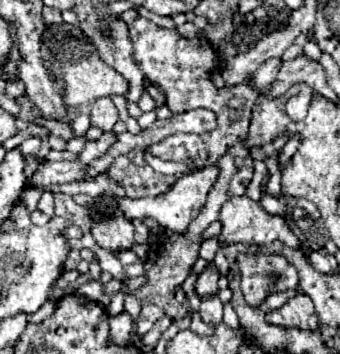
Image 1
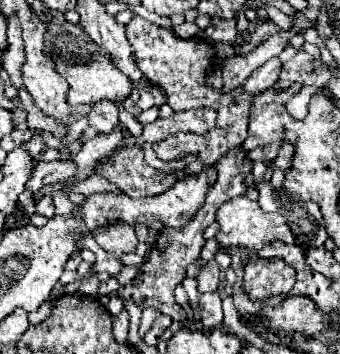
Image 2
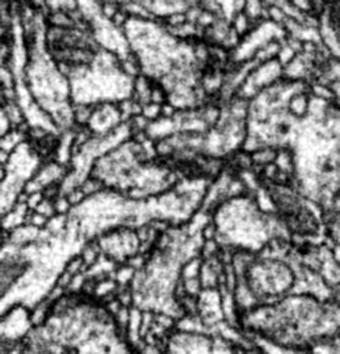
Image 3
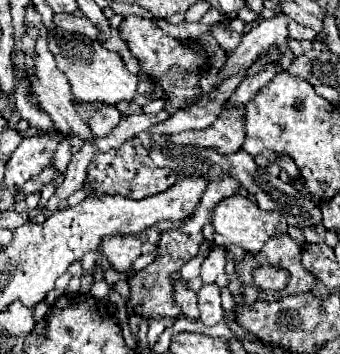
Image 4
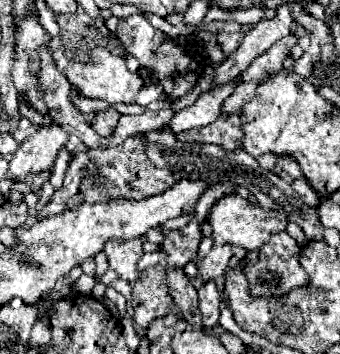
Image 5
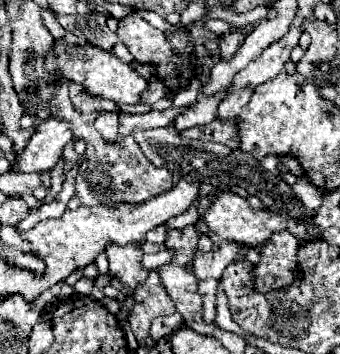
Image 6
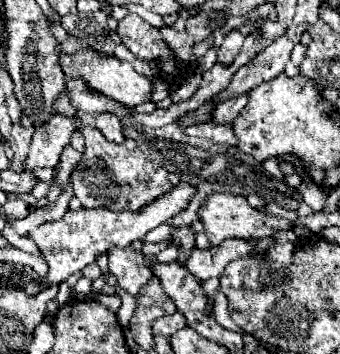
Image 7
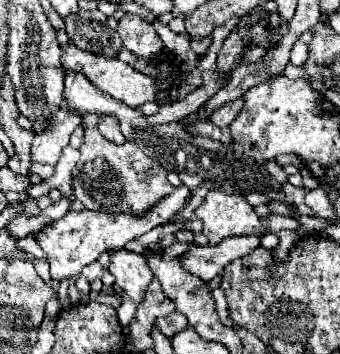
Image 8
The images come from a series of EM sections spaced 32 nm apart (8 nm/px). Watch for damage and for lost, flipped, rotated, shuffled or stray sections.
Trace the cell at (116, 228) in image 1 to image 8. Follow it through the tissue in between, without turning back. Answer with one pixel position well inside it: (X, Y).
(131, 274)

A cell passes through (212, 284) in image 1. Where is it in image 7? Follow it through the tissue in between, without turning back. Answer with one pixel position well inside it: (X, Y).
(206, 264)

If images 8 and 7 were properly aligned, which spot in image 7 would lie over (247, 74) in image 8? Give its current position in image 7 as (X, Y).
(247, 74)

